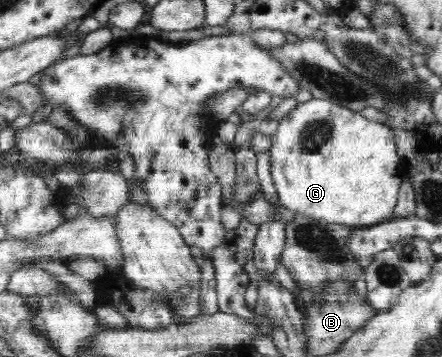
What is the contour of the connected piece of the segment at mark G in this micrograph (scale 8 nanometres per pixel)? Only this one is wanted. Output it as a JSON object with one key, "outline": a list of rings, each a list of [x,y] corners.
{"outline":[[[313,98],[309,102],[298,104],[296,108],[293,108],[288,113],[278,122],[279,127],[271,137],[273,143],[270,147],[270,173],[281,205],[289,209],[289,211],[293,211],[293,213],[333,224],[351,224],[351,226],[367,227],[371,226],[371,224],[379,224],[393,218],[393,211],[395,206],[397,206],[397,198],[401,188],[400,184],[404,177],[397,173],[397,163],[401,158],[397,155],[396,139],[392,130],[387,125],[369,121],[360,112],[349,110],[344,108],[344,106],[338,106],[336,103],[323,98]]]}

